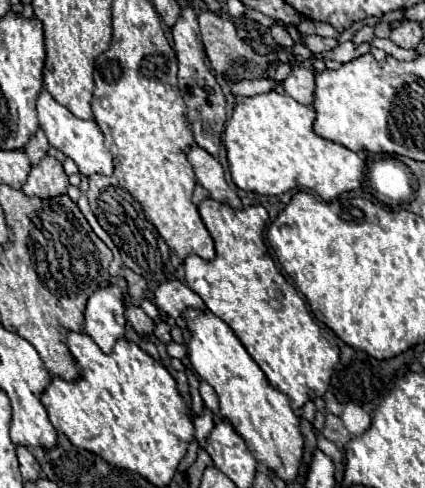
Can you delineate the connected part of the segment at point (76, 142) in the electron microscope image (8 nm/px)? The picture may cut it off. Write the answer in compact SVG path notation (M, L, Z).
M42 89L40 97L38 97L38 119L40 119L40 127L46 133L50 145L60 149L66 157L74 159L74 163L78 165L82 175L86 175L86 177L90 177L94 173L110 175L110 171L114 171L112 155L106 149L104 135L102 135L98 123L94 119L80 119L80 117L76 117L68 107L60 105L46 89Z

